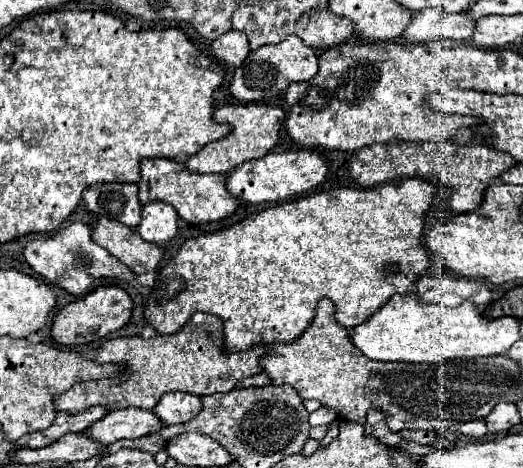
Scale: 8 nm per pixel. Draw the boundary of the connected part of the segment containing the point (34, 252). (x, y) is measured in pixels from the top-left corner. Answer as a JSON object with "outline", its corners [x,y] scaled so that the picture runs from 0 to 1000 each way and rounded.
{"outline":[[[157,472],[126,481],[122,489],[107,494],[107,502],[54,515],[46,524],[46,553],[73,588],[80,588],[84,600],[92,600],[138,630],[161,626],[187,592],[229,592],[237,600],[252,600],[252,609],[268,626],[287,626],[287,618],[268,613],[268,605],[260,600],[260,588],[249,575],[237,575],[237,566],[226,566],[226,558],[218,549],[207,549],[207,541],[199,541],[199,532],[191,532],[191,524],[176,519],[172,489]]]}

